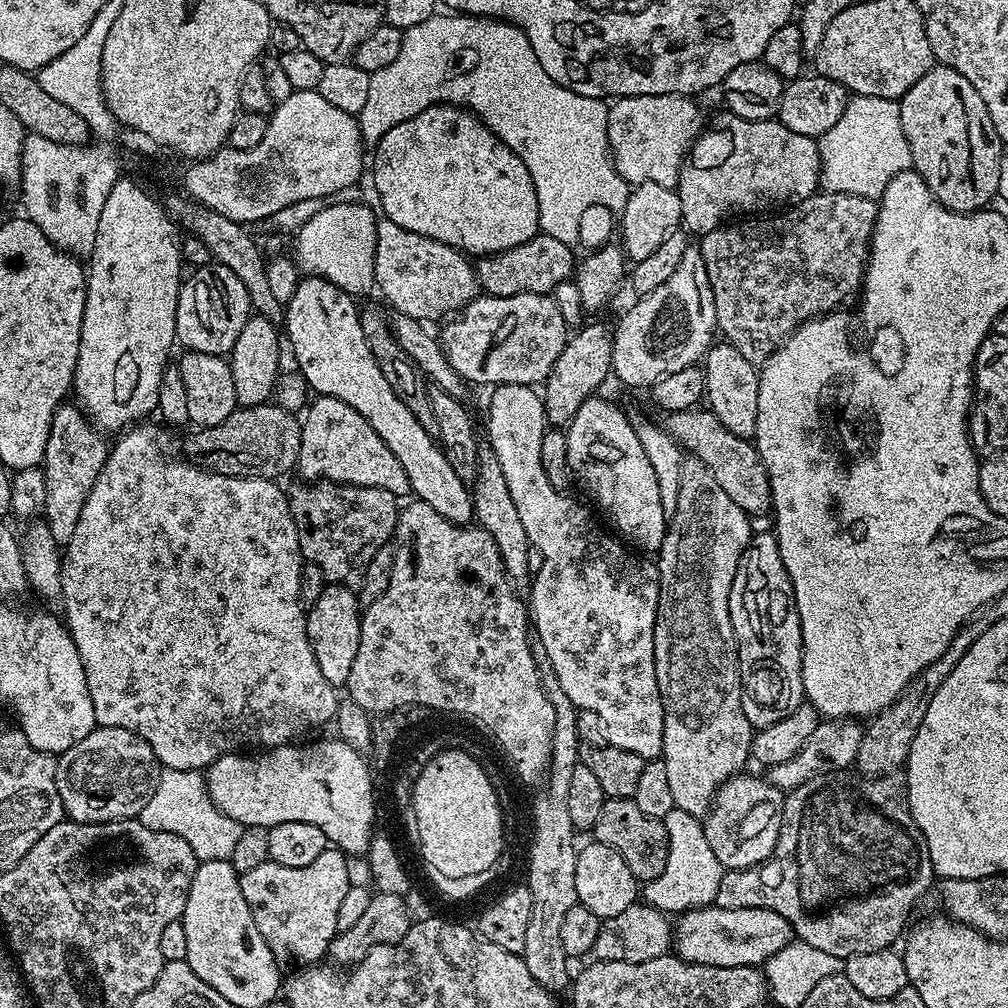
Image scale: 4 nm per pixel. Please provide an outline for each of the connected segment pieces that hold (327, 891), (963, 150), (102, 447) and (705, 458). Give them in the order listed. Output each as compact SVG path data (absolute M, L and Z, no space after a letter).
M329 846L310 866L278 866L278 862L267 860L262 866L254 866L254 870L239 873L242 886L242 898L246 898L246 906L250 906L250 918L254 918L254 926L258 926L258 934L266 938L266 946L274 954L277 964L284 970L299 970L321 963L320 959L328 956L328 947L336 937L338 926L338 910L346 890L353 883L354 877L348 873L349 857L335 846Z
M934 66L899 101L902 118L902 134L906 134L906 146L910 146L912 168L926 182L930 194L955 212L978 212L992 200L992 195L1000 188L1000 163L1004 160L1006 146L998 138L998 130L994 130L994 122L990 122L990 110L986 110L986 102L978 98L978 90L958 74L958 70Z
M65 402L56 409L42 461L46 482L42 522L58 545L67 546L70 538L74 538L78 518L82 518L82 506L86 506L86 498L90 498L90 490L94 490L94 482L98 482L98 474L104 468L110 444L103 439L107 440L75 403Z
M693 410L690 412L669 412L663 417L662 427L676 440L681 449L689 456L695 456L697 460L708 467L710 474L714 474L714 478L718 481L718 486L722 486L722 490L726 490L726 495L733 500L737 506L742 506L742 510L748 513L752 518L764 518L769 515L772 506L772 491L768 488L768 475L766 474L766 466L762 462L762 458L758 454L755 443L752 440L743 440L734 434L730 434L730 430L726 430L726 426L722 426L722 422L718 422L718 418L711 410Z

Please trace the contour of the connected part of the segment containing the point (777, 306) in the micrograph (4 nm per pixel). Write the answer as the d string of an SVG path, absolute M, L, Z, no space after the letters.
M827 190L817 191L815 196L806 198L802 202L791 205L783 214L776 214L773 220L760 220L764 218L744 218L741 224L728 222L705 236L699 237L698 247L702 258L706 262L706 274L710 274L710 290L714 290L714 310L716 311L716 327L719 335L727 343L734 345L751 364L759 365L768 359L781 344L787 340L791 332L796 331L805 320L811 320L813 316L827 314L839 309L848 299L859 293L864 282L864 270L870 255L870 241L872 231L876 225L877 201L870 198L862 198L858 194L838 194Z

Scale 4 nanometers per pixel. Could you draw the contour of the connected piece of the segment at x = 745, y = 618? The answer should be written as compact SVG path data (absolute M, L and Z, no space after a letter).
M775 531L756 532L746 546L742 558L738 558L738 570L734 574L734 586L730 586L730 622L734 622L734 638L739 646L738 658L740 659L740 685L742 686L742 710L746 710L746 718L752 723L753 729L759 730L770 726L774 722L782 722L786 714L790 714L800 704L805 703L803 688L803 658L802 658L802 626L796 609L796 599L790 578L786 574L786 566L782 562L782 554L778 550Z

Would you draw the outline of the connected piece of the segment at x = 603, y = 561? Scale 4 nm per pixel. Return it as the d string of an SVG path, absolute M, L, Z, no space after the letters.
M497 384L491 389L491 392L492 397L488 400L488 440L486 440L486 444L498 458L499 465L502 466L506 486L510 489L510 498L514 498L514 506L518 509L518 518L522 518L522 526L526 529L529 545L538 547L542 552L542 568L538 570L530 584L530 593L532 592L530 618L535 637L537 634L544 646L545 654L548 655L549 664L547 665L558 678L562 692L566 694L566 698L570 698L570 702L576 709L594 710L594 714L598 714L603 719L606 725L606 738L611 747L630 754L638 754L646 762L657 759L662 753L662 726L664 725L662 698L654 670L654 622L656 621L658 594L660 593L660 569L653 561L652 564L648 561L651 559L625 547L611 531L608 531L609 533L603 532L596 525L595 518L574 497L568 496L572 494L555 488L550 482L550 478L546 478L546 470L542 470L542 438L546 431L543 395L531 384Z

